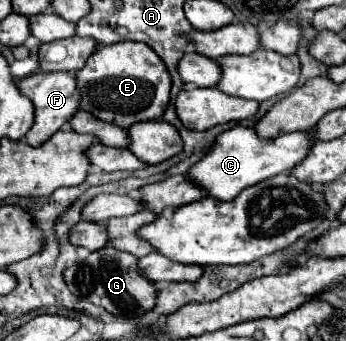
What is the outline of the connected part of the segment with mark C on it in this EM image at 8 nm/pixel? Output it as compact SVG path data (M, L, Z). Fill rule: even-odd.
M232 127L216 137L216 143L208 155L204 155L190 171L190 179L208 191L208 195L222 199L222 201L232 201L238 193L244 189L266 181L268 177L292 171L296 165L300 165L310 149L314 147L316 139L310 131L294 131L280 135L276 139L262 139L252 127Z

